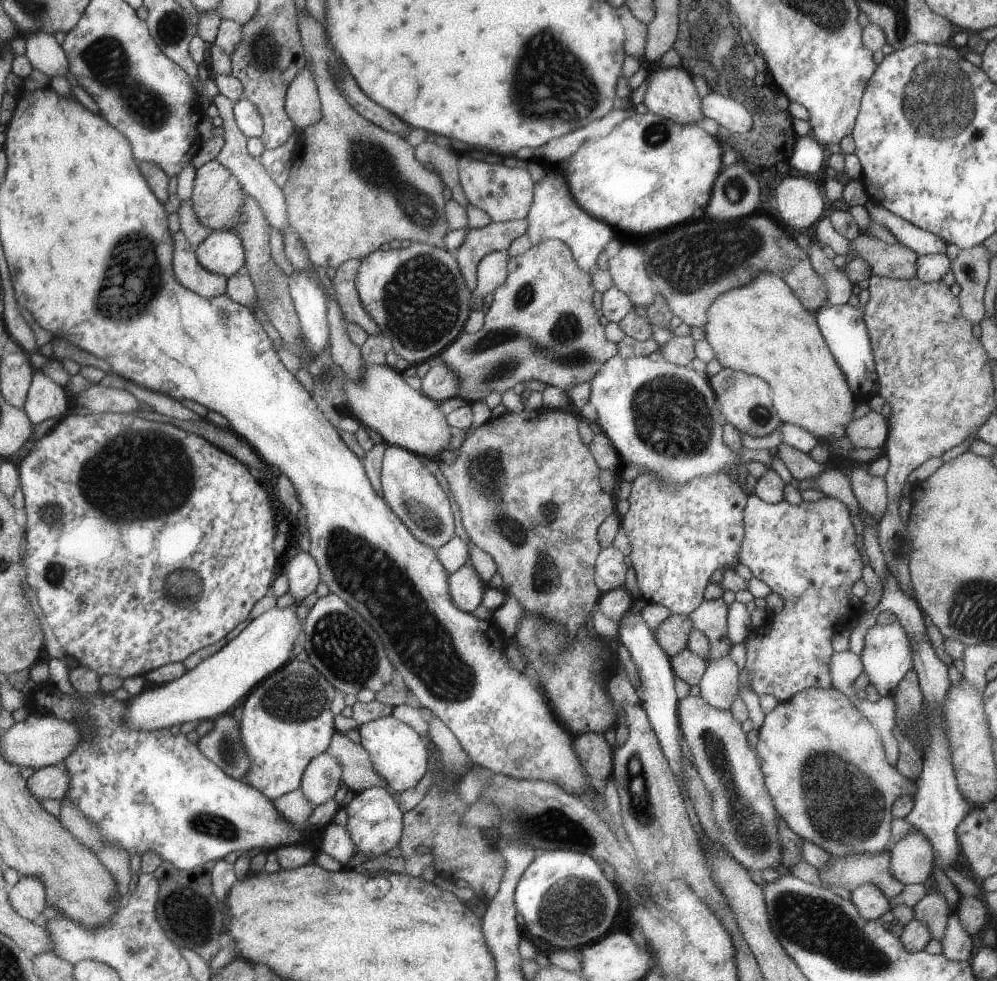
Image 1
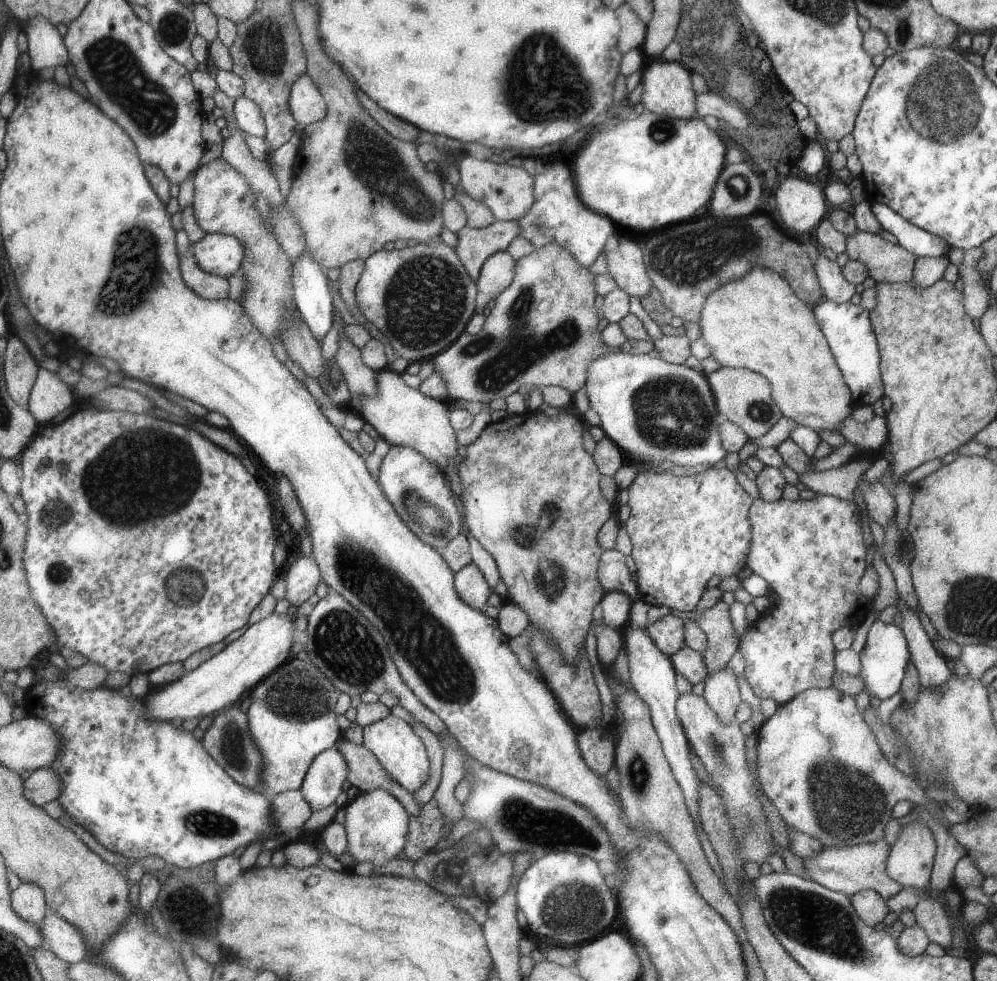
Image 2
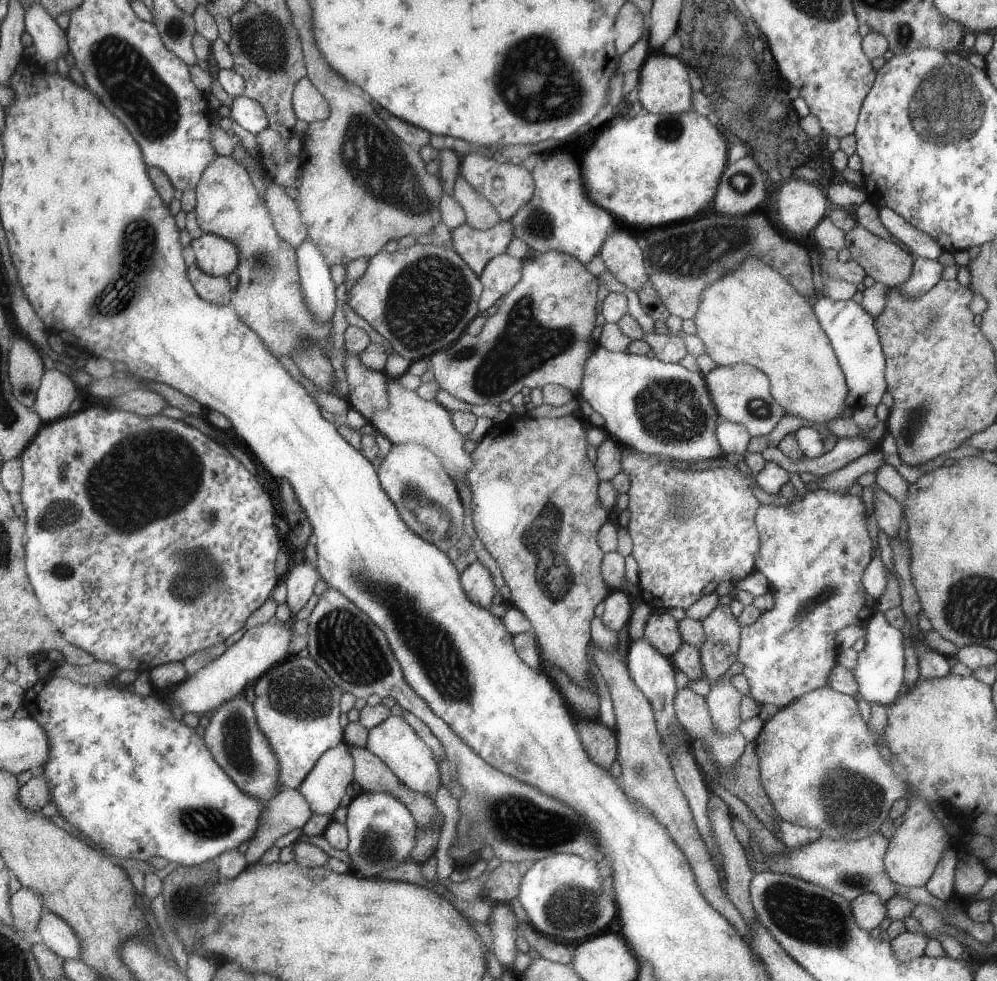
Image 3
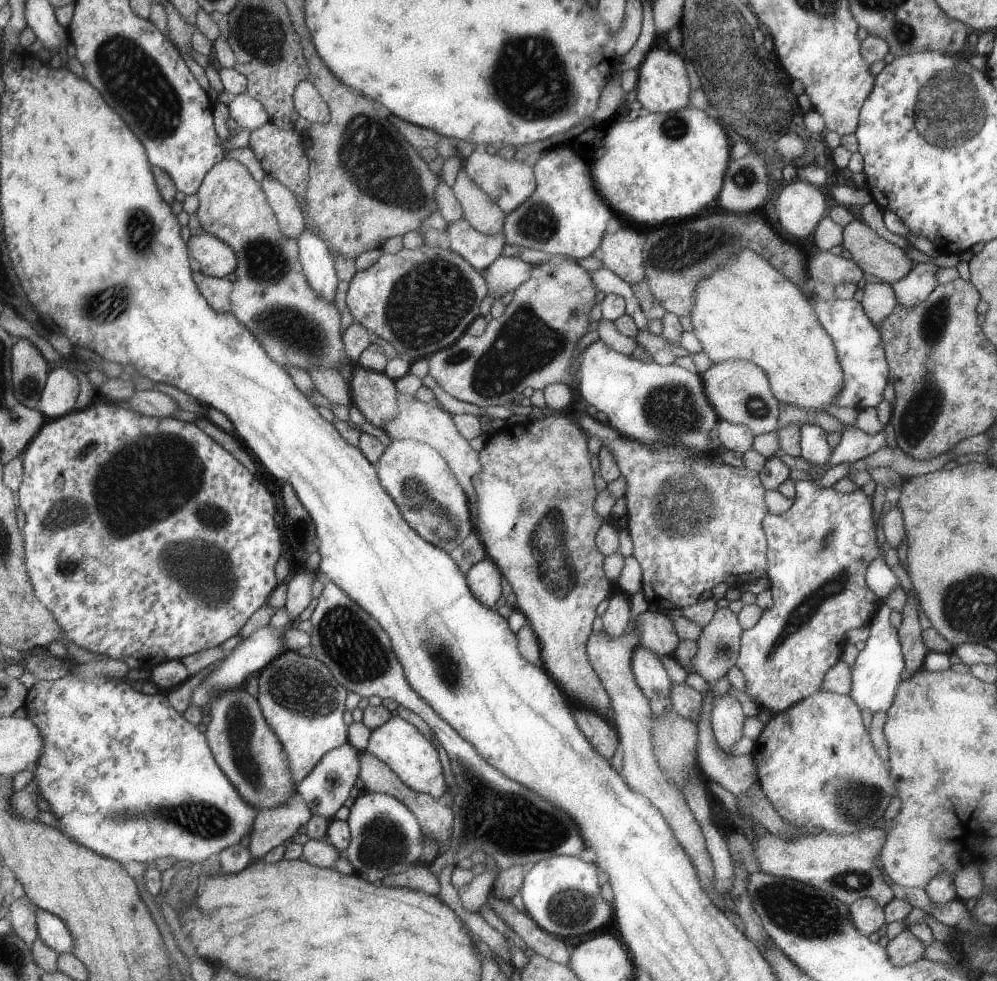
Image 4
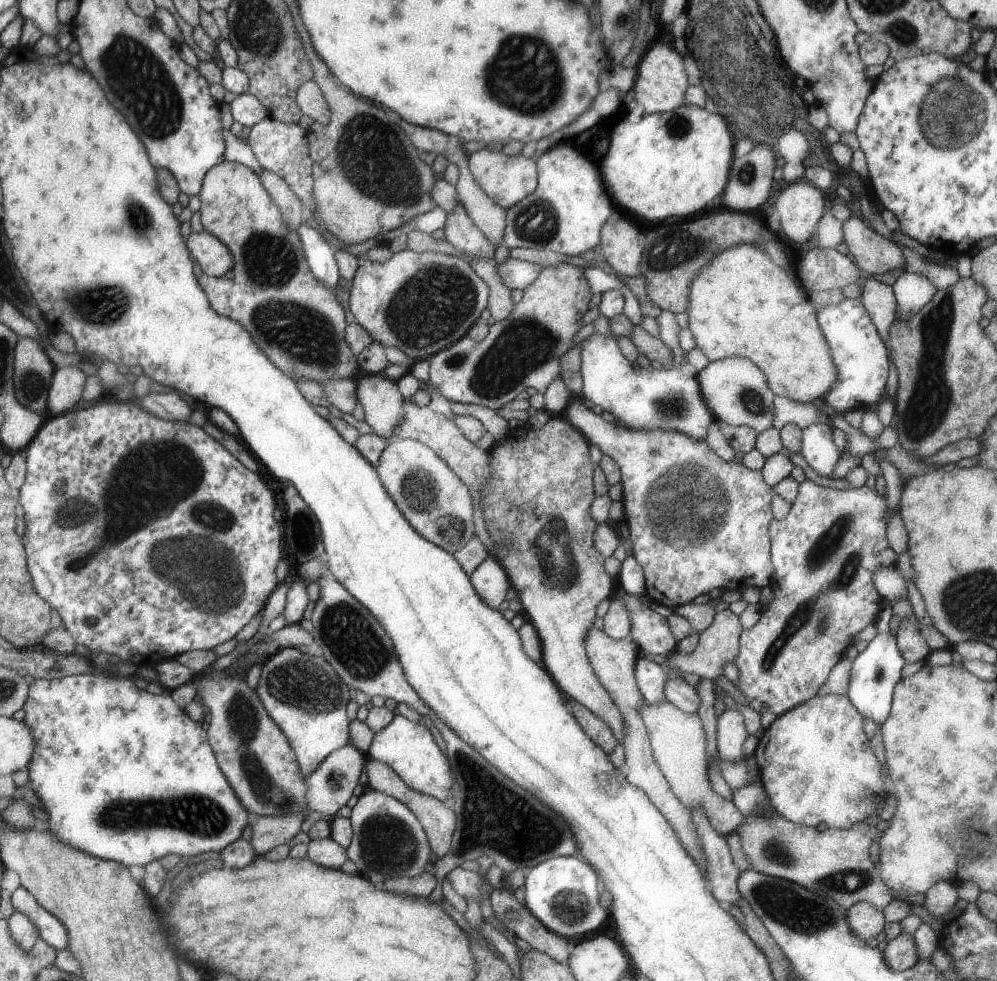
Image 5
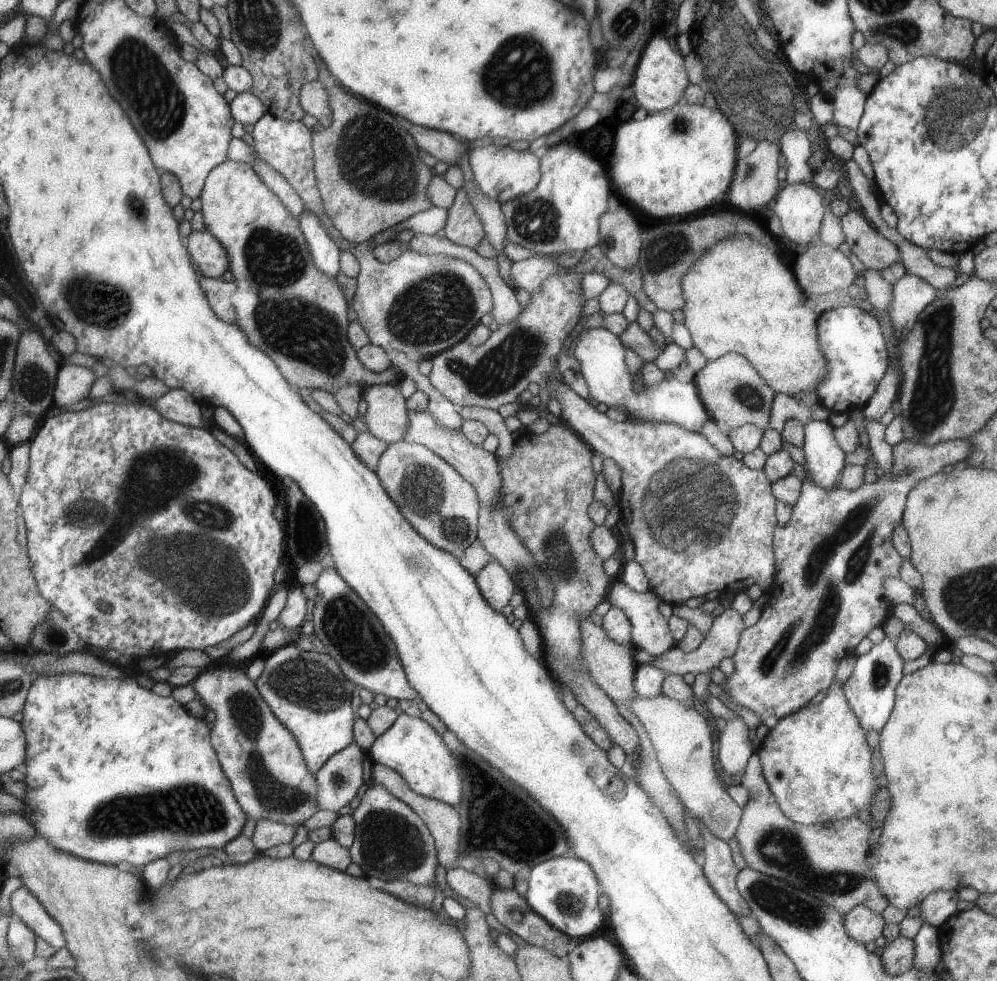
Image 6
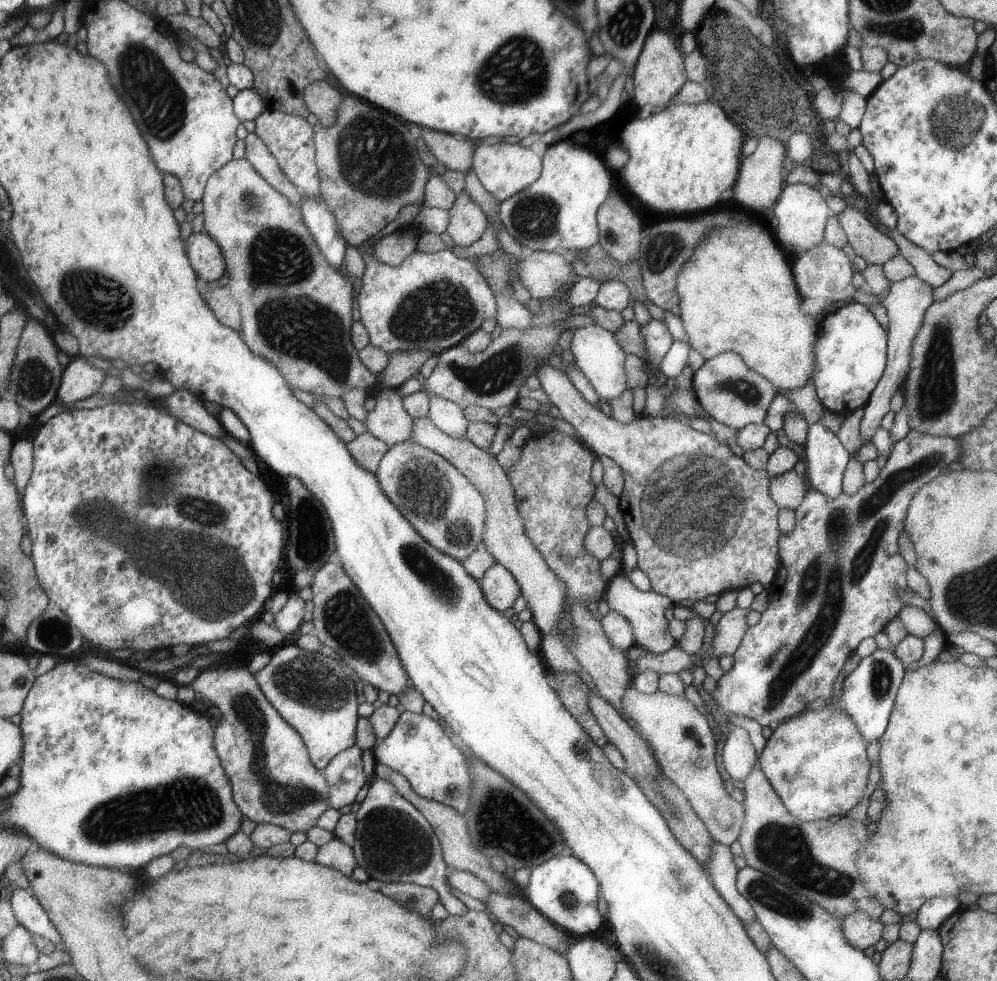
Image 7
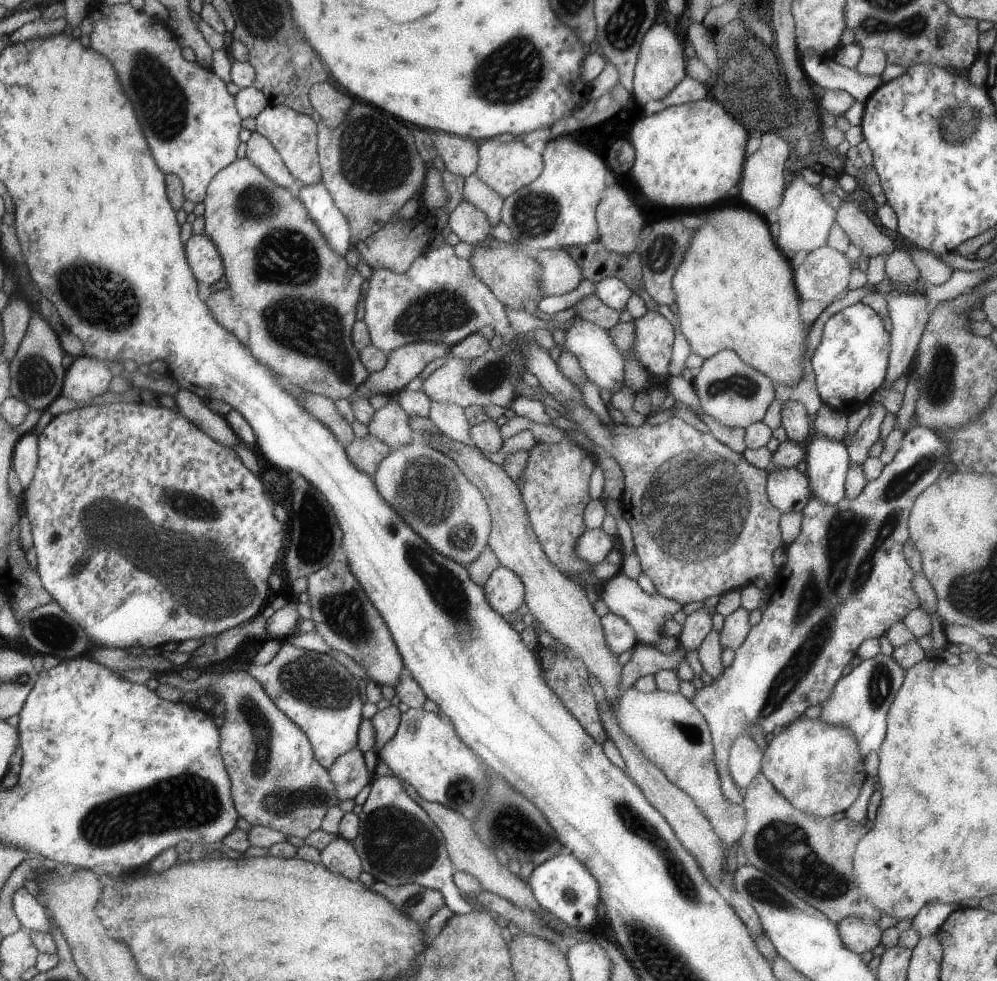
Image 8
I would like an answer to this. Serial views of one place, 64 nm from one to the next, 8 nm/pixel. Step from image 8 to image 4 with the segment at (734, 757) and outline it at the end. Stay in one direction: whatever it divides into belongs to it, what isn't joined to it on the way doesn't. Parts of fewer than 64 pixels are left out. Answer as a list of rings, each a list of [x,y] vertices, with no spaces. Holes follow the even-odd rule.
[[[730,690],[720,698],[713,694],[711,723],[719,747],[725,753],[730,753],[733,746],[744,737],[745,717],[739,700],[731,695]]]

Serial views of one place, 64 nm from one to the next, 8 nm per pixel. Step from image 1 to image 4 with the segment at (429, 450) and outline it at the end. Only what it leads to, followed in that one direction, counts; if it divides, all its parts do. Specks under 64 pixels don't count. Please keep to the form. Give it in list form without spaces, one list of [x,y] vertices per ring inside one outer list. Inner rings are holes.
[[[398,390],[397,407],[398,416],[383,426],[386,434],[392,440],[412,439],[435,448],[440,456],[443,456],[444,460],[447,460],[447,463],[451,465],[452,472],[455,473],[459,483],[464,485],[464,490],[468,493],[468,500],[476,500],[474,478],[475,474],[481,471],[483,465],[479,460],[479,452],[470,447],[469,440],[459,431],[454,416],[434,404],[426,404],[419,401],[414,395],[402,394]]]

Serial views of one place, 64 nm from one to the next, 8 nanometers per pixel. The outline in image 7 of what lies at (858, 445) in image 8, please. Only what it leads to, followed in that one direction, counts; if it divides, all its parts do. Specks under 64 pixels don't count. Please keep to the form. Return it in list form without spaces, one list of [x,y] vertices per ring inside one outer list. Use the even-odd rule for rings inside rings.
[[[914,275],[901,281],[891,283],[888,294],[883,298],[883,306],[889,318],[888,329],[888,364],[883,378],[879,380],[878,386],[871,396],[871,400],[863,407],[862,420],[858,421],[858,439],[860,446],[867,444],[876,434],[880,422],[887,412],[890,412],[889,402],[898,388],[904,386],[911,361],[911,348],[914,337],[922,326],[924,315],[928,307],[935,301],[933,299],[933,288],[923,280]]]

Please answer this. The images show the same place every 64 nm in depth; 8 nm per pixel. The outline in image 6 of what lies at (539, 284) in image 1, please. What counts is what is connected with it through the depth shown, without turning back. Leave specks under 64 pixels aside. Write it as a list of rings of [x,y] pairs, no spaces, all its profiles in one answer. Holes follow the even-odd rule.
[[[574,269],[561,270],[544,280],[539,291],[531,294],[530,303],[516,320],[492,332],[483,345],[476,347],[464,338],[435,355],[429,376],[432,386],[459,407],[482,406],[496,411],[502,404],[520,400],[520,394],[528,384],[536,382],[540,385],[539,395],[545,401],[552,364],[568,332],[580,320],[580,310],[584,304],[582,276]]]

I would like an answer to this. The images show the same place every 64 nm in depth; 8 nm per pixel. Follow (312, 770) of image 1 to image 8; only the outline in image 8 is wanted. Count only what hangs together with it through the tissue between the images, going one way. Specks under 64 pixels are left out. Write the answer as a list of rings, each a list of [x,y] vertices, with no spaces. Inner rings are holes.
[[[358,747],[340,755],[328,770],[341,801],[354,799],[364,786],[371,784],[373,778],[366,769],[364,753]]]

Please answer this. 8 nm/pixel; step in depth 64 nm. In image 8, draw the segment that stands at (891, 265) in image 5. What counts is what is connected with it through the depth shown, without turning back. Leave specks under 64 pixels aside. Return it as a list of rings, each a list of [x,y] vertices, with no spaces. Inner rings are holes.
[[[842,200],[837,208],[838,219],[836,222],[846,232],[852,244],[862,251],[864,258],[891,254],[895,242],[883,234],[857,204]]]

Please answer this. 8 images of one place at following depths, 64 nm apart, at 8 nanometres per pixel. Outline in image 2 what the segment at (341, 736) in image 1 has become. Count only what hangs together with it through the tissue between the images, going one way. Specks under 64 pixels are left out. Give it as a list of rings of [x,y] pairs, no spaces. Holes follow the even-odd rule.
[[[341,738],[340,744],[337,744],[336,747],[340,749],[346,759],[349,768],[347,779],[351,786],[356,786],[362,793],[374,789],[384,789],[403,803],[412,818],[421,814],[423,805],[415,801],[415,794],[398,785],[389,776],[374,753],[363,744],[358,746],[346,738]]]

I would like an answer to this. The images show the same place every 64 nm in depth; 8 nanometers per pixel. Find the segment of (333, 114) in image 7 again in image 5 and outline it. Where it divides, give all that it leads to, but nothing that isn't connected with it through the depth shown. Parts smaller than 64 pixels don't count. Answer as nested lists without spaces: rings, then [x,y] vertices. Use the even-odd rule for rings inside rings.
[[[307,81],[298,90],[298,103],[303,114],[326,126],[331,122],[332,108],[316,81]]]

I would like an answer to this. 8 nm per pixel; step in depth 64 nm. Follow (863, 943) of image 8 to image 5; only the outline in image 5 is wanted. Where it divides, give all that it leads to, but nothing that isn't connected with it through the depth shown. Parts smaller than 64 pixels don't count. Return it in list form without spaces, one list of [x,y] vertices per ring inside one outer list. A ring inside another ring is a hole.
[[[860,901],[848,910],[847,920],[854,930],[854,934],[862,940],[867,941],[880,934],[885,928],[885,916],[867,902]]]

